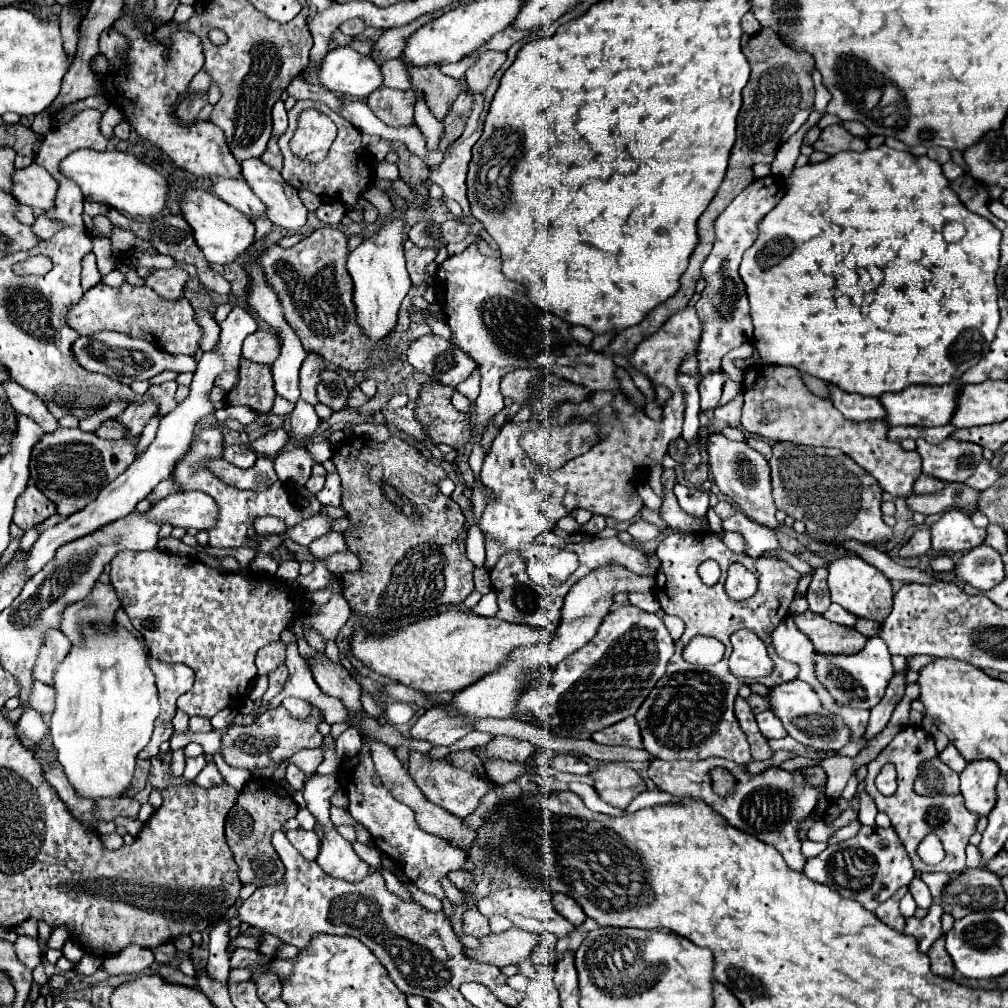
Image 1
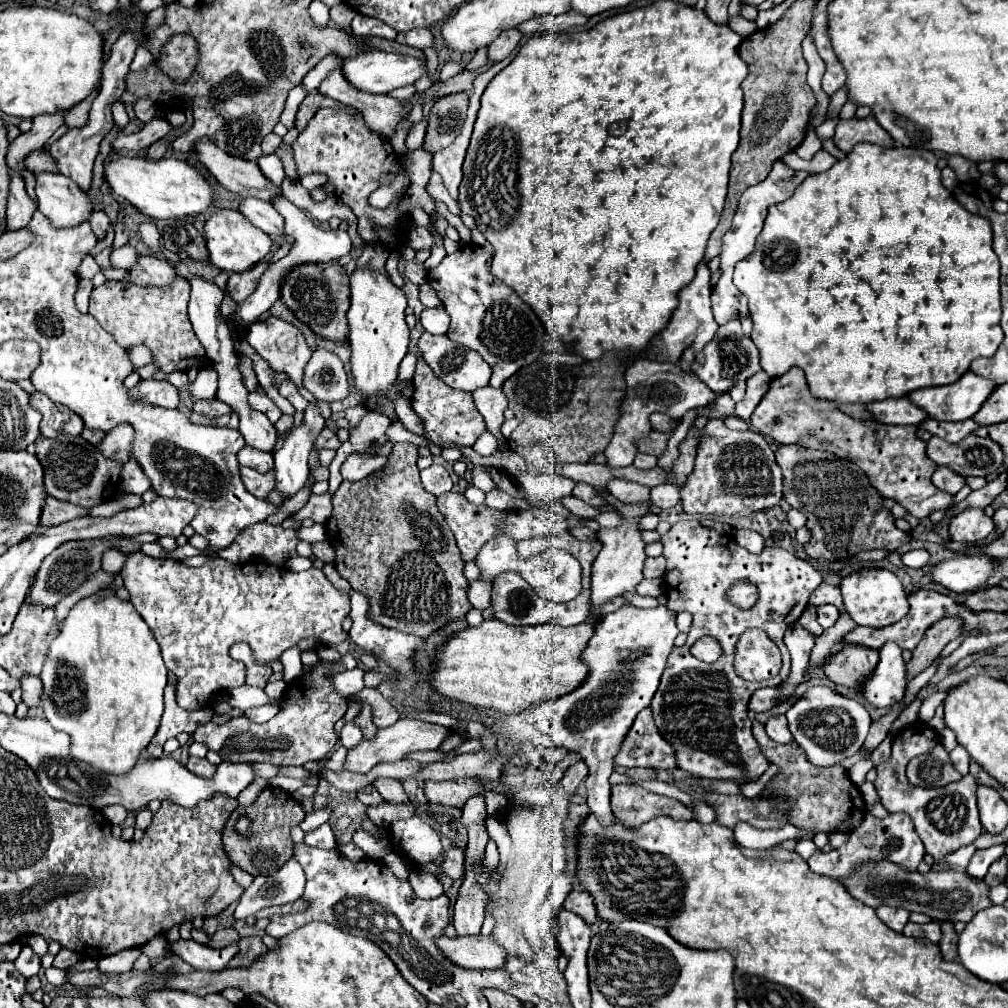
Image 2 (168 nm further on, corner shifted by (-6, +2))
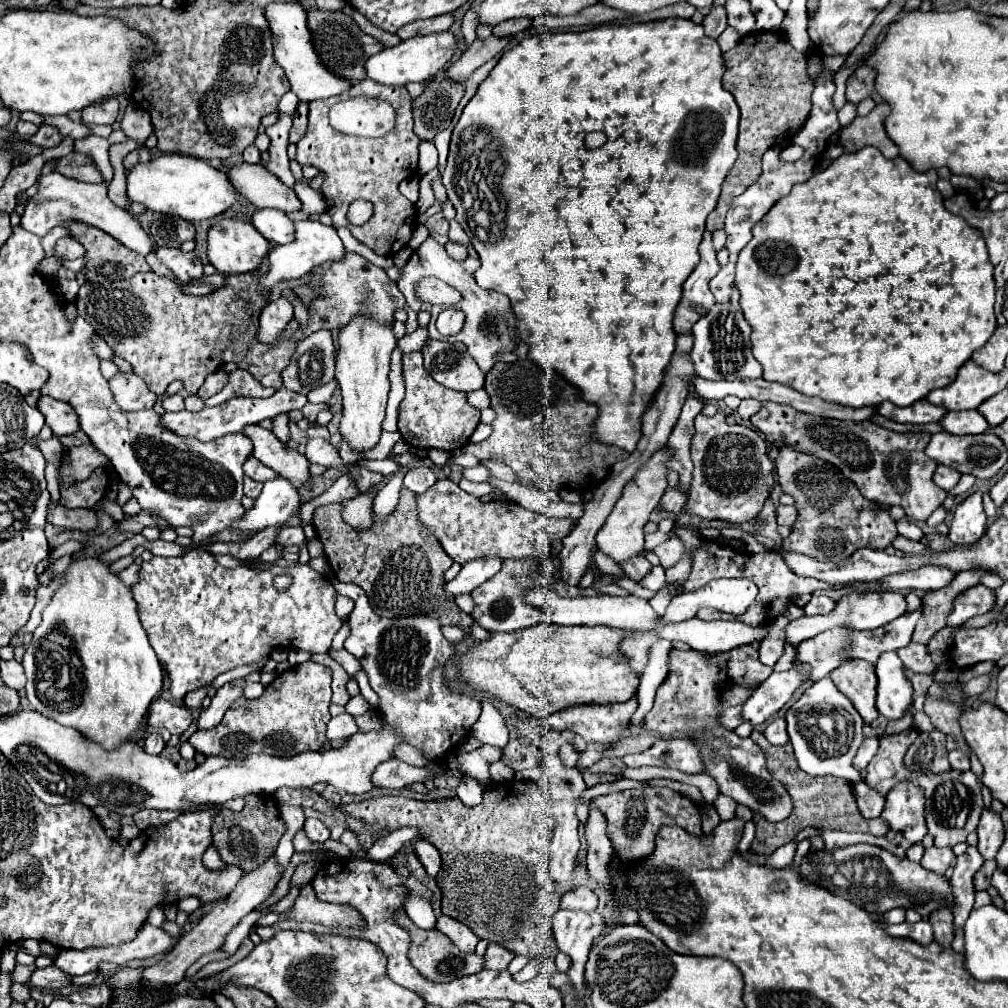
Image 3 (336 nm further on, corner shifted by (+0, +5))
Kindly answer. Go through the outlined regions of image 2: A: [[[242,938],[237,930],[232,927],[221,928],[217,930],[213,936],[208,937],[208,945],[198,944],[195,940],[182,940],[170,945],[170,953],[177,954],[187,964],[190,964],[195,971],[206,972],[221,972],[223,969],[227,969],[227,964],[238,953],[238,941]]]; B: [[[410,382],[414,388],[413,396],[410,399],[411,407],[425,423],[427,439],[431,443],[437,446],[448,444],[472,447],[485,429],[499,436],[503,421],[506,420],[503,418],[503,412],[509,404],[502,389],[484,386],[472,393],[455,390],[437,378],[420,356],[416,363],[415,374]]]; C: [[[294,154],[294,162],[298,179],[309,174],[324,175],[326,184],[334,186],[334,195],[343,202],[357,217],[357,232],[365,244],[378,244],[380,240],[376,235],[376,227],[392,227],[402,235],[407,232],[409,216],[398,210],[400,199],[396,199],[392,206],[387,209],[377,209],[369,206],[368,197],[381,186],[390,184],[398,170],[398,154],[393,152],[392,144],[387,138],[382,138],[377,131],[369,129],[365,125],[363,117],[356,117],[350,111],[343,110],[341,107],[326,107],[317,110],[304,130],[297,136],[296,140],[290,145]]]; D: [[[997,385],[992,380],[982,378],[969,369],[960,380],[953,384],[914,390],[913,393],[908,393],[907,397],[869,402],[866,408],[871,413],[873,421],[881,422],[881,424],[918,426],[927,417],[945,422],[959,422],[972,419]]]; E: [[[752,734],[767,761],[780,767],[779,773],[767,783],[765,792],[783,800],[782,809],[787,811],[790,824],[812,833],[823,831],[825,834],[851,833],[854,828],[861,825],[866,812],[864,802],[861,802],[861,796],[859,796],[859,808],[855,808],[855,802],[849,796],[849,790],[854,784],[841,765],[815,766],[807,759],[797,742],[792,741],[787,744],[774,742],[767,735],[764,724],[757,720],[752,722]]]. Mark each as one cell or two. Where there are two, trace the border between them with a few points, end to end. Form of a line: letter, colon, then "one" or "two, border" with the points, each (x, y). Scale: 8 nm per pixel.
A: two, border (236, 943), (227, 944), (222, 948), (207, 945)
B: two, border (472, 393), (474, 406), (484, 420), (486, 428)
C: one
D: two, border (908, 396), (918, 406), (928, 416)
E: one

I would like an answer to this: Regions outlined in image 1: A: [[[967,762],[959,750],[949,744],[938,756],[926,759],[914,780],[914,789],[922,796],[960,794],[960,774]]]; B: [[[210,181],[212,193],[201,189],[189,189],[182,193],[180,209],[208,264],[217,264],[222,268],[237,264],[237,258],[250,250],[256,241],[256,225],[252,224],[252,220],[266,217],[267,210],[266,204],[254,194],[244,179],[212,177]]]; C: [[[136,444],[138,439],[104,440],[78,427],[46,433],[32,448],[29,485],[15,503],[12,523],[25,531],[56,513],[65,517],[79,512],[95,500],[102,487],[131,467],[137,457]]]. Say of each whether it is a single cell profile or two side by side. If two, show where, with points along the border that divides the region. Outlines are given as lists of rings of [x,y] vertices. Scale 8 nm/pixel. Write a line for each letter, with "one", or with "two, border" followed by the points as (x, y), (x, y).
A: two, border (938, 756), (945, 764), (959, 774)
B: two, border (212, 193), (233, 205), (251, 220)
C: two, border (29, 483), (31, 482), (55, 505), (57, 512)

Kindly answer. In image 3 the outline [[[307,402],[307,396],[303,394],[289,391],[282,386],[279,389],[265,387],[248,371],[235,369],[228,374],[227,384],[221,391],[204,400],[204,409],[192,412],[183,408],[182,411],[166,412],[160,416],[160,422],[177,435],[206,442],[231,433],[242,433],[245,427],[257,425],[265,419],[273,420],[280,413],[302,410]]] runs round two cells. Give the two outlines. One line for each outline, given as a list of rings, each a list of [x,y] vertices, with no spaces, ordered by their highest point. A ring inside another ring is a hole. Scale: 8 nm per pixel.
[[[235,369],[228,374],[227,384],[215,396],[204,400],[204,407],[214,407],[234,397],[266,398],[275,394],[276,389],[261,385],[248,371]]]
[[[281,386],[276,389],[275,394],[266,398],[234,397],[221,405],[204,407],[197,412],[188,411],[185,408],[182,411],[166,412],[160,416],[160,422],[177,435],[206,442],[231,433],[242,433],[245,427],[257,425],[265,419],[273,420],[280,413],[289,413],[295,409],[302,410],[307,402],[307,396]]]

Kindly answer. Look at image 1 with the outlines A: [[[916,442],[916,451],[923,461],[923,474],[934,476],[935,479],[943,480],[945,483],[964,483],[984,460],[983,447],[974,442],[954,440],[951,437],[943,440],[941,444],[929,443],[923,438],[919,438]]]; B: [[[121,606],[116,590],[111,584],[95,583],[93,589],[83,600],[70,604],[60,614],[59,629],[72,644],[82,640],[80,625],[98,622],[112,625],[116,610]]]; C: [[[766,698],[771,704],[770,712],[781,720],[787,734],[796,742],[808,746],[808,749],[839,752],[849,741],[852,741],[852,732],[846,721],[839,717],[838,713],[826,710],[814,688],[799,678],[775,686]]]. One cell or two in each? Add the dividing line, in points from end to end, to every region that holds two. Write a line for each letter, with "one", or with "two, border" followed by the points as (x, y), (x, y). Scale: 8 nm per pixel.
A: one
B: one
C: one

